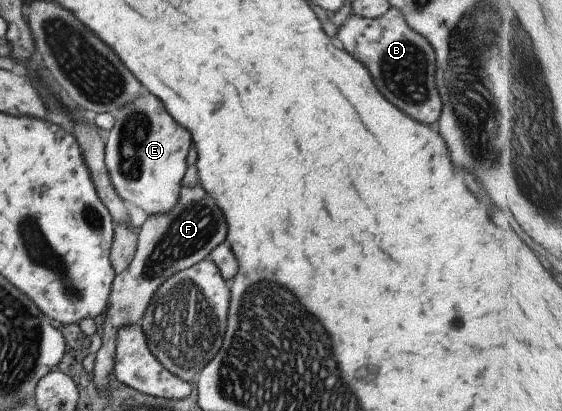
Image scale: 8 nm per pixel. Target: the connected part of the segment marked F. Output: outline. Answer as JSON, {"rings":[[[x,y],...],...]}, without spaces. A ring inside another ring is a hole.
{"rings":[[[183,185],[179,202],[171,208],[171,212],[147,216],[138,232],[133,260],[125,270],[115,275],[109,307],[104,314],[103,343],[96,353],[93,370],[93,382],[101,394],[107,394],[109,376],[114,372],[117,332],[123,326],[140,324],[153,294],[167,278],[205,260],[212,250],[215,250],[222,242],[225,243],[227,224],[219,212],[219,208],[215,208],[215,204],[211,204],[211,198],[207,194],[203,194],[199,190],[199,186],[194,185],[189,190],[189,187]]]}

